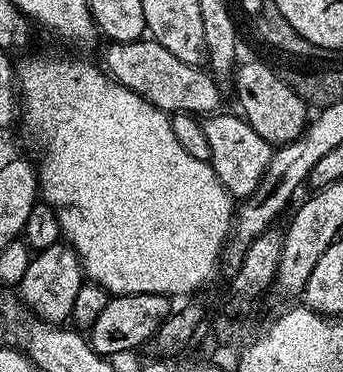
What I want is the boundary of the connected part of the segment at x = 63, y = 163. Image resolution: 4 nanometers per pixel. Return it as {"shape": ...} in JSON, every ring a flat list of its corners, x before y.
{"shape":[[26,57,16,65,16,84,24,98,24,121,32,140,38,144,42,154,36,160,38,170,38,188,45,204,53,209,56,219,62,228,62,237,78,254,82,272,93,284,105,289,111,295,132,295,133,293,194,293,201,285,206,285,219,268,220,258,228,240,232,218,236,212,235,198,218,181,216,171,209,160,189,153,182,146,178,133,167,114,148,99,136,95,136,91,128,91,119,81,114,80,105,69,90,61,61,61,58,57]]}

